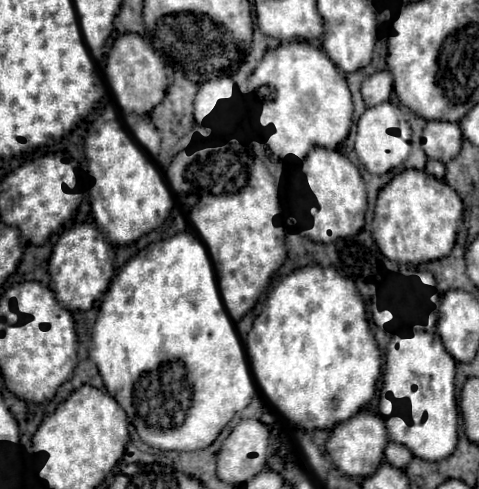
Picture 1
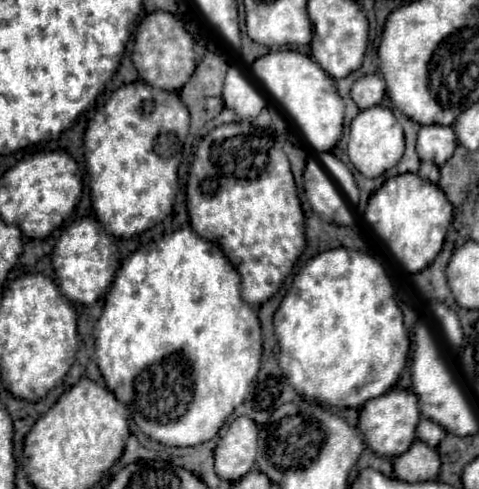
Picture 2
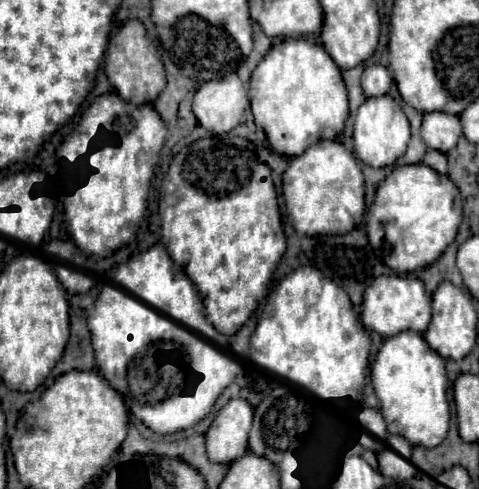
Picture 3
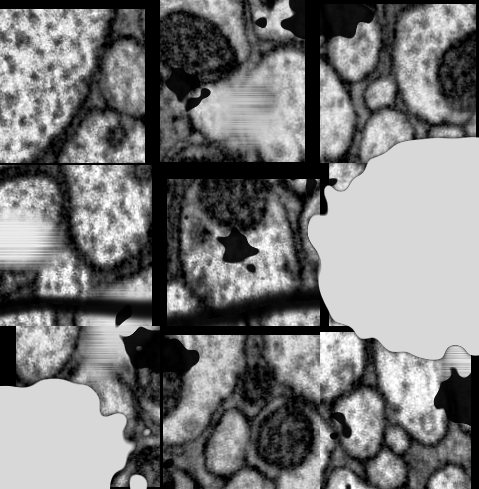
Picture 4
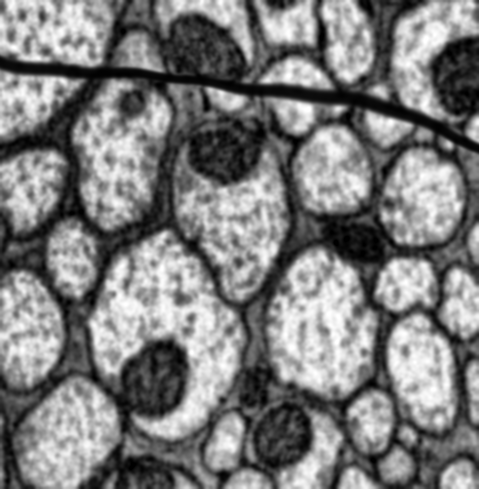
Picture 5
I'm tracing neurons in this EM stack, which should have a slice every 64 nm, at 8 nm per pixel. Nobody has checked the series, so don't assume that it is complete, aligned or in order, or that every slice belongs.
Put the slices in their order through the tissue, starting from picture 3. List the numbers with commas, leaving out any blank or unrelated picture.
3, 5, 4, 2, 1

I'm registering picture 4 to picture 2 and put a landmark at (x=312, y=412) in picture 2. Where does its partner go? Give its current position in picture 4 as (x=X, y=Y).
(x=303, y=411)

